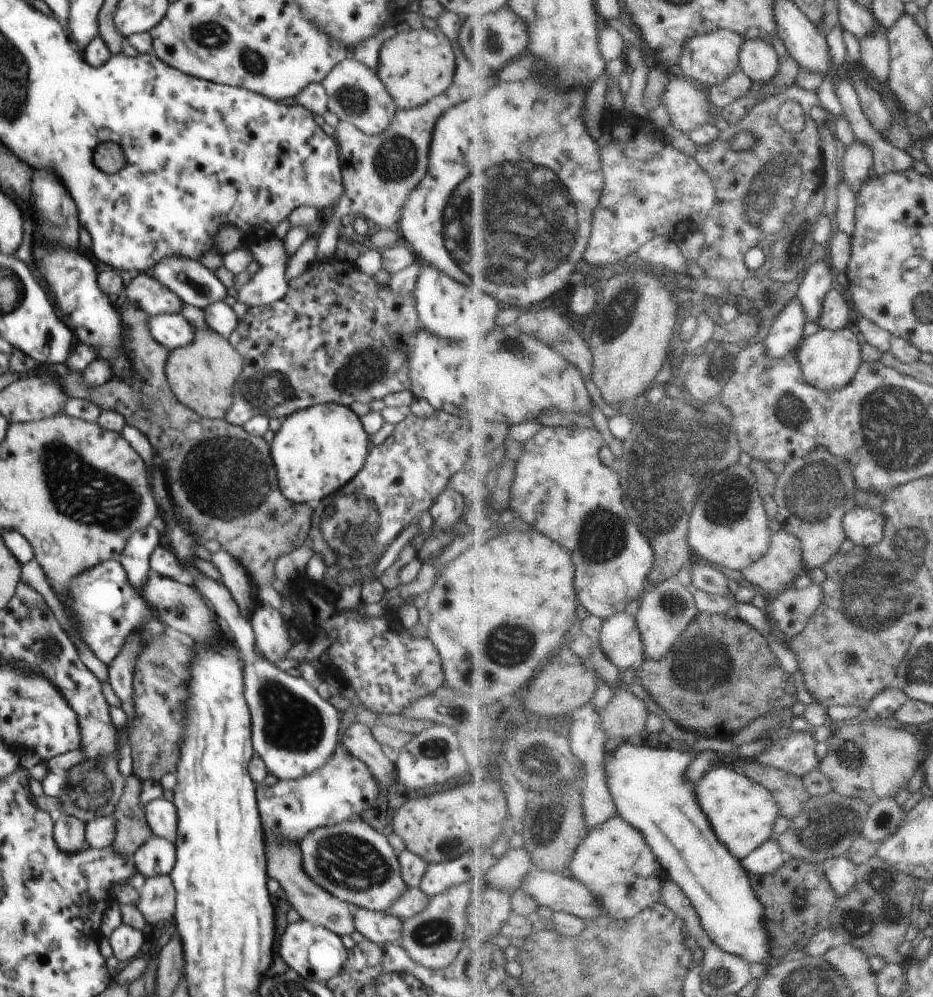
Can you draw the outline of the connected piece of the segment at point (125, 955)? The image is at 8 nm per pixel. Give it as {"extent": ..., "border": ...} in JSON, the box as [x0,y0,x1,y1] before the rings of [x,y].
{"extent":[109,923,147,962],"border":[[[122,923],[112,931],[109,943],[113,948],[113,955],[120,962],[129,962],[138,954],[146,939],[147,936],[143,931]]]}

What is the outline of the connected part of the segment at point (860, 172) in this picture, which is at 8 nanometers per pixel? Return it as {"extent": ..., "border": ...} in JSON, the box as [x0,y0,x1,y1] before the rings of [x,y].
{"extent":[842,138,875,196],"border":[[[857,138],[853,147],[848,149],[848,152],[843,152],[842,159],[844,160],[842,174],[849,181],[854,192],[860,196],[871,180],[872,168],[875,168],[874,151]]]}

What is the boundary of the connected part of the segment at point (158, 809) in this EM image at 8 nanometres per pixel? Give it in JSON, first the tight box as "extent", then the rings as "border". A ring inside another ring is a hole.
{"extent":[145,797,177,843],"border":[[[164,797],[153,799],[145,805],[145,817],[154,836],[174,843],[177,839],[177,808]]]}

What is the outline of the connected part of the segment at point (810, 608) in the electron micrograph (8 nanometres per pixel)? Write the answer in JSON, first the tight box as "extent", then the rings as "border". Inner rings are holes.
{"extent":[772,583,825,639],"border":[[[814,583],[808,587],[804,587],[803,589],[791,587],[772,603],[772,620],[774,619],[774,622],[776,622],[775,624],[778,626],[777,630],[782,631],[788,639],[800,636],[804,630],[808,628],[808,625],[811,624],[812,617],[815,616],[820,605],[823,604],[824,595],[825,590],[822,584]]]}

